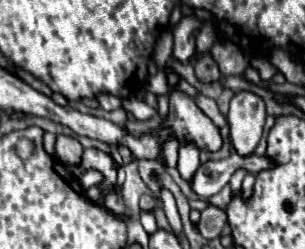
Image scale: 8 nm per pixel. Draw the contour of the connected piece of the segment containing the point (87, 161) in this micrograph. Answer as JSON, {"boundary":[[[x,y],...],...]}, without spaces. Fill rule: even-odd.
{"boundary":[[[86,149],[82,155],[82,167],[98,167],[104,173],[104,183],[100,185],[102,193],[114,193],[114,181],[116,181],[116,165],[114,159],[100,151],[100,149]]]}

